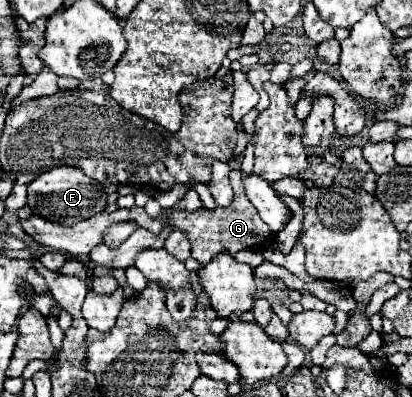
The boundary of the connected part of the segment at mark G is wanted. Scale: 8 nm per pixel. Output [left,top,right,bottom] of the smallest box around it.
[170,193,274,265]

